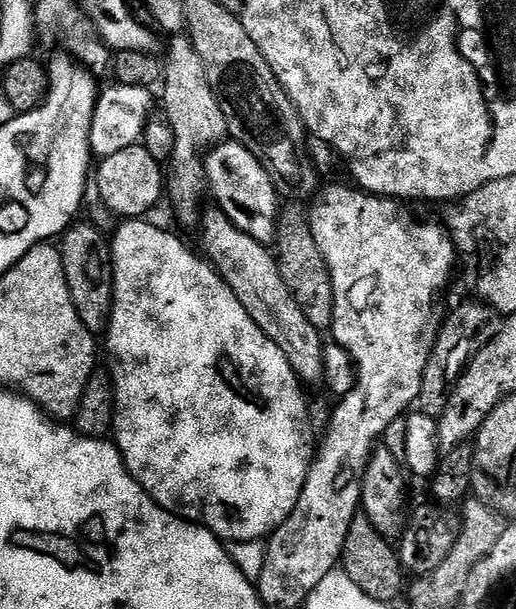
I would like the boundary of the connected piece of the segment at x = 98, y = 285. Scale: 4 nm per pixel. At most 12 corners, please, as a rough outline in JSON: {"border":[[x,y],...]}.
{"border":[[95,228],[62,234],[63,279],[82,324],[106,332],[113,269]]}

